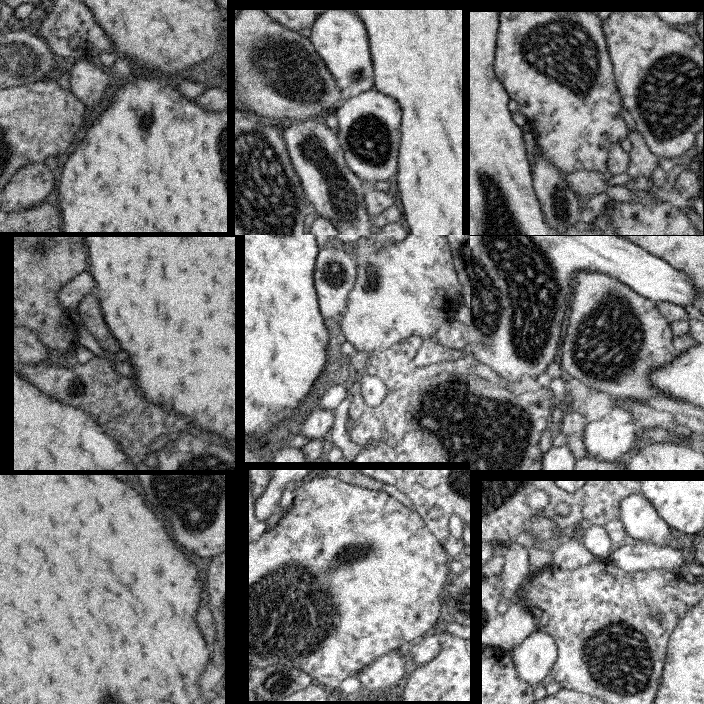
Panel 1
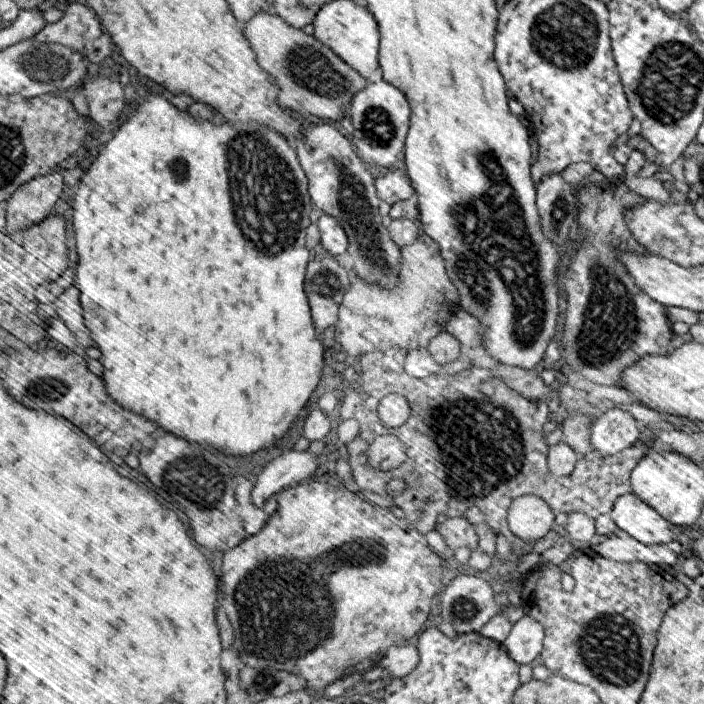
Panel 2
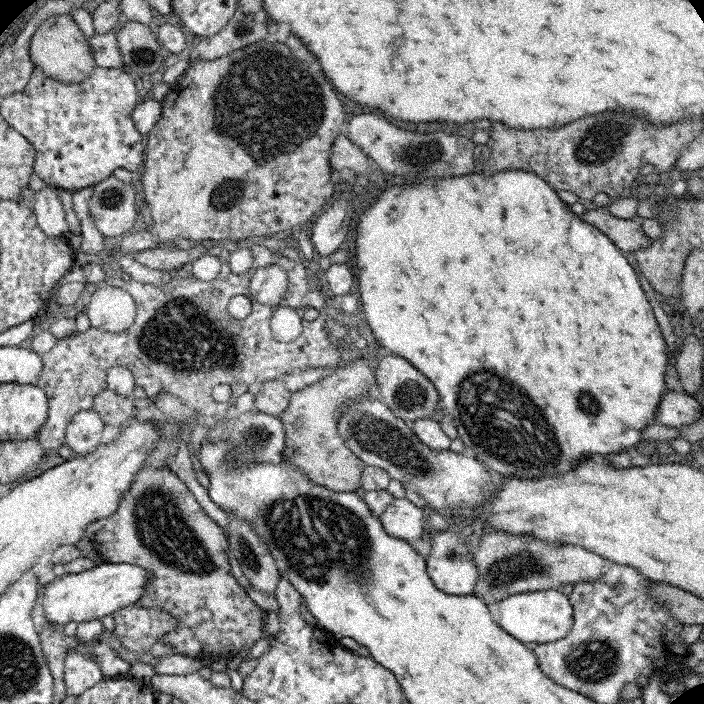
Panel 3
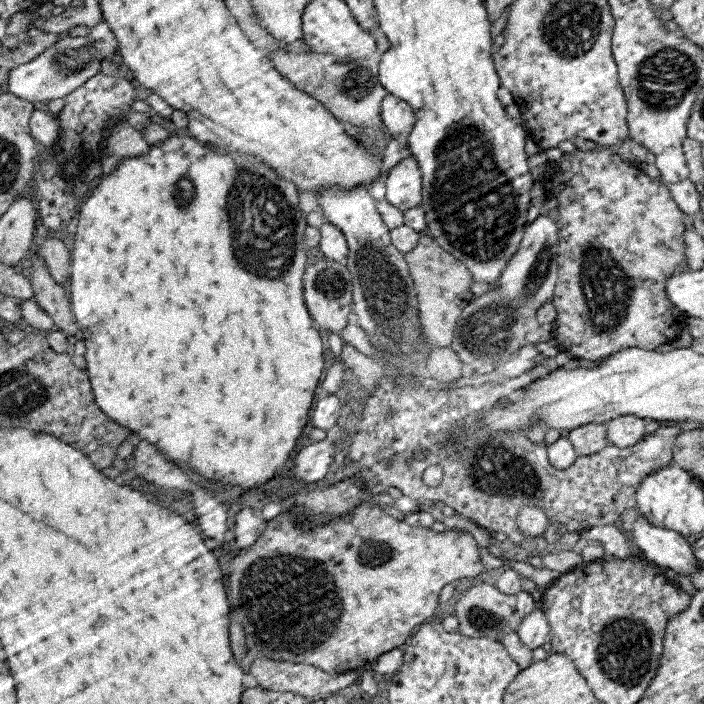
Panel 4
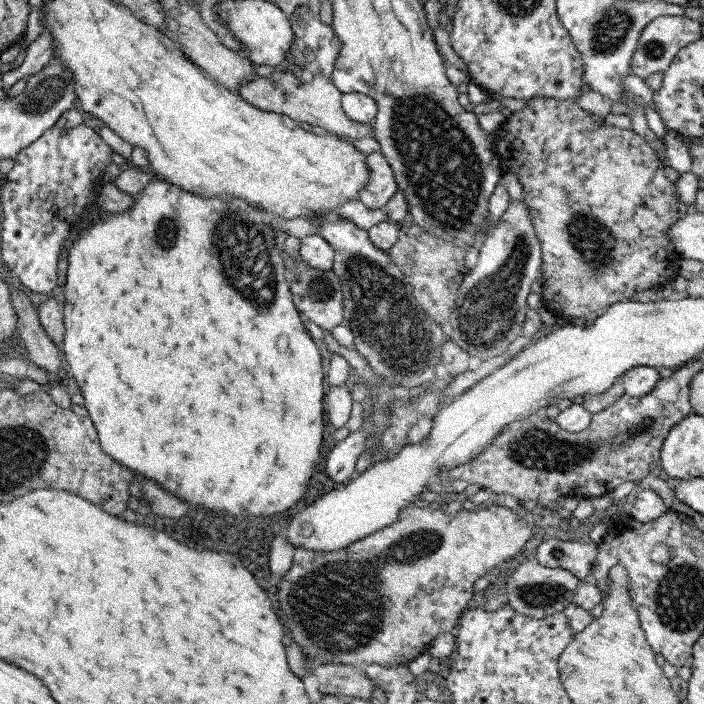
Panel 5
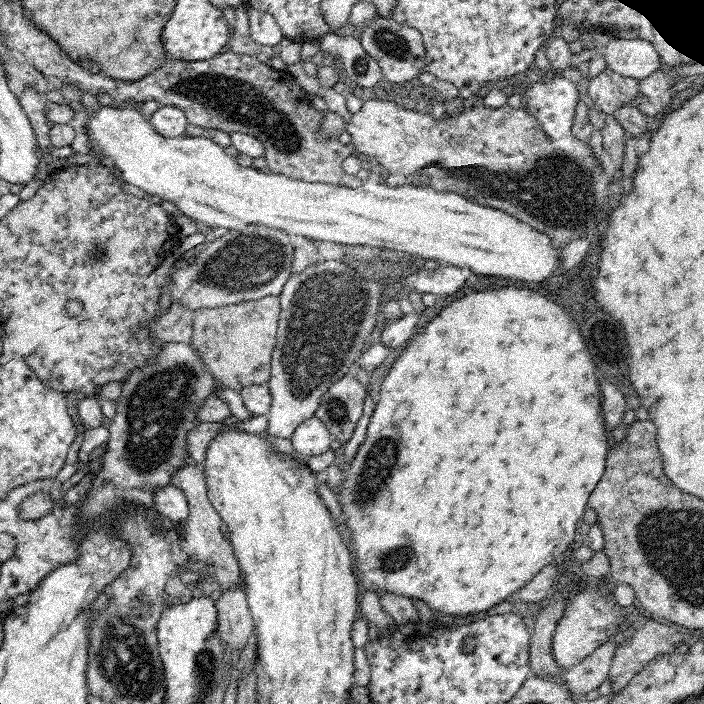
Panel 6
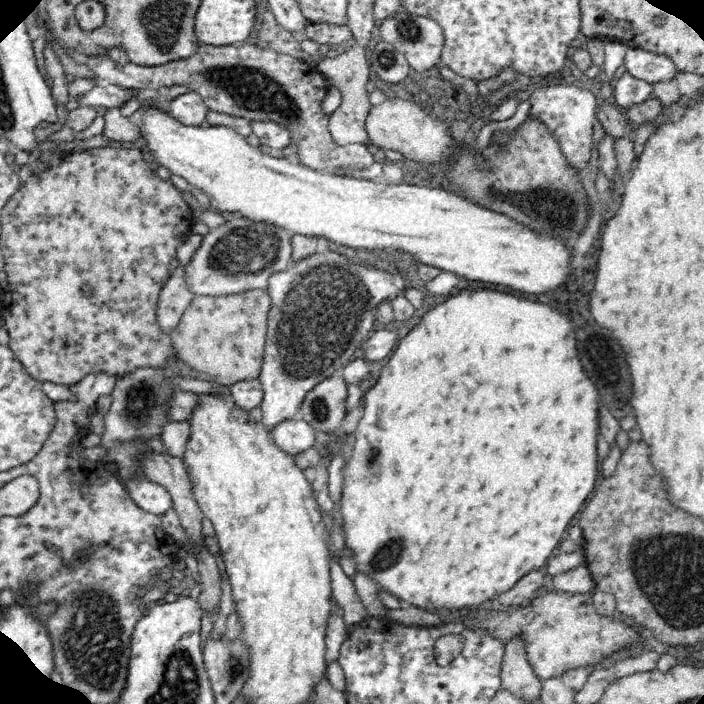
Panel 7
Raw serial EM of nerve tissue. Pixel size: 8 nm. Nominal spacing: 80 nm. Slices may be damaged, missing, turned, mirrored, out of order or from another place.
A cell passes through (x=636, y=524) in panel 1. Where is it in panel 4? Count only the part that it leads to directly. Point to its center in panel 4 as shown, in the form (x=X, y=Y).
(x=664, y=549)

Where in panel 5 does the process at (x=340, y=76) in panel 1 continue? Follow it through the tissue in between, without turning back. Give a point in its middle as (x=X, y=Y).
(x=267, y=36)

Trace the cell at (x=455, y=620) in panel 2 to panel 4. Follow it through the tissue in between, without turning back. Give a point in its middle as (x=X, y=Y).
(x=484, y=613)

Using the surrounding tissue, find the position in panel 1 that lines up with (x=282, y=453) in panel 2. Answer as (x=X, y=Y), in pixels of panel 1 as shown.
(x=292, y=445)

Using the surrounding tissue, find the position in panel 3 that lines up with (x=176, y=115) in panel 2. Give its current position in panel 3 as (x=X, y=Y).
(x=629, y=454)

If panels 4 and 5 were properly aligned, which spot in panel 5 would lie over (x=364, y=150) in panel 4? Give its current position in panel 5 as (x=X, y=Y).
(x=329, y=151)

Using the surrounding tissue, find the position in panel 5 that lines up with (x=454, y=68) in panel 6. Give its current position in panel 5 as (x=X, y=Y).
(x=494, y=627)

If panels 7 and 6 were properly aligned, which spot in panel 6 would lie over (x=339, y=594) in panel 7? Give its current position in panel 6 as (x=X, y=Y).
(x=361, y=589)

